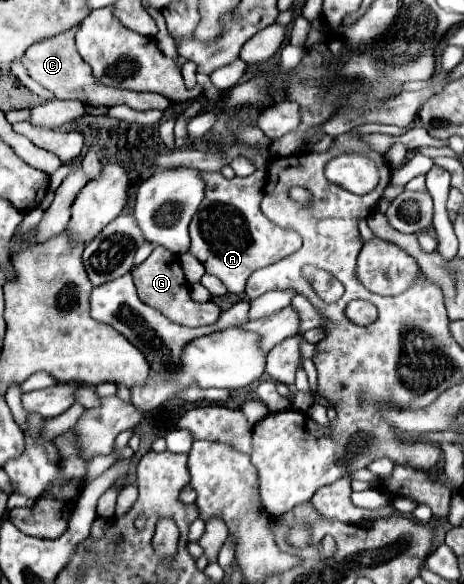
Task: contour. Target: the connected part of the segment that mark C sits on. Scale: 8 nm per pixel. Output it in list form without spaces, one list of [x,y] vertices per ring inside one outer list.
[[[72,27],[60,35],[54,35],[42,43],[32,45],[22,57],[22,65],[28,69],[28,75],[60,99],[86,97],[94,105],[106,105],[106,107],[128,105],[128,107],[138,109],[138,111],[148,109],[148,93],[134,93],[134,91],[126,91],[126,89],[118,89],[118,87],[104,87],[94,79],[92,69],[82,61],[82,57],[76,51],[76,45],[74,45],[76,31],[78,31],[78,27]]]

